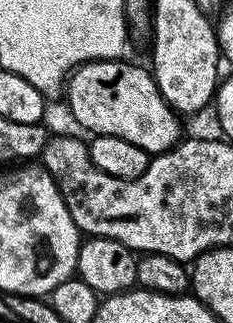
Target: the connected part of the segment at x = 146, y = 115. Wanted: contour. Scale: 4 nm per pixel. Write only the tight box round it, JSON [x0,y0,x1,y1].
[66,60,181,156]

